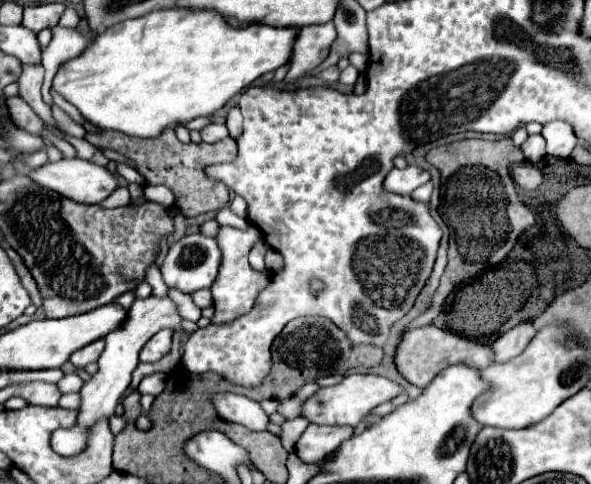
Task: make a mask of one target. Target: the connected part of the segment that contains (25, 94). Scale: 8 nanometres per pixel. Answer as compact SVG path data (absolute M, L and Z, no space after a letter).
M23 65L23 71L17 79L19 85L19 97L33 107L33 111L47 123L55 127L55 121L51 117L51 109L41 99L41 85L43 85L43 65Z

